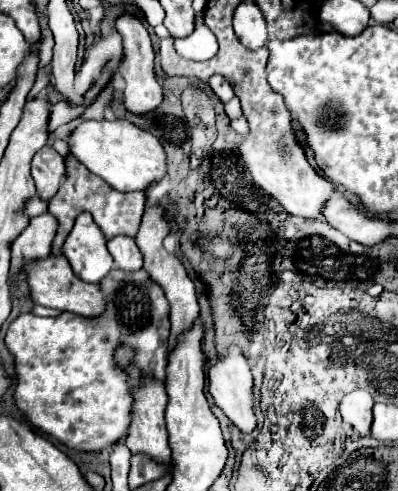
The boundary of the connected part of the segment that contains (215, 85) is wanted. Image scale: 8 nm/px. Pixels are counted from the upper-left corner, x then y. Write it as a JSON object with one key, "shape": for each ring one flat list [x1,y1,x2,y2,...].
{"shape":[[212,75,212,77,208,79,208,85,210,85,212,91,220,97,222,103,226,103,228,99,232,99,232,95,234,95,232,87,228,85,228,81,224,81,224,77,220,77,220,75]]}

